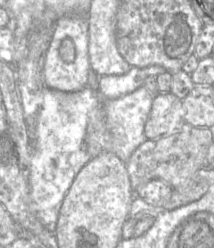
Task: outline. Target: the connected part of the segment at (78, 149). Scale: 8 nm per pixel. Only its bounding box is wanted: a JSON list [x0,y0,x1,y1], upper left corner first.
[29,65,166,232]

